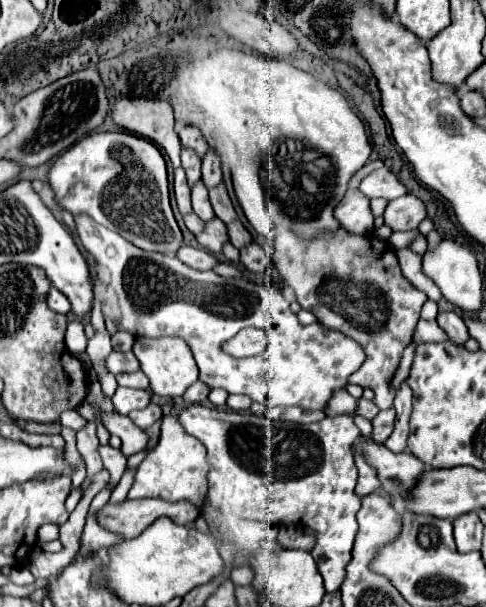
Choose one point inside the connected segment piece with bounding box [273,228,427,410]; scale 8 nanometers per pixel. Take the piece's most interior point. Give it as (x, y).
(346, 281)

